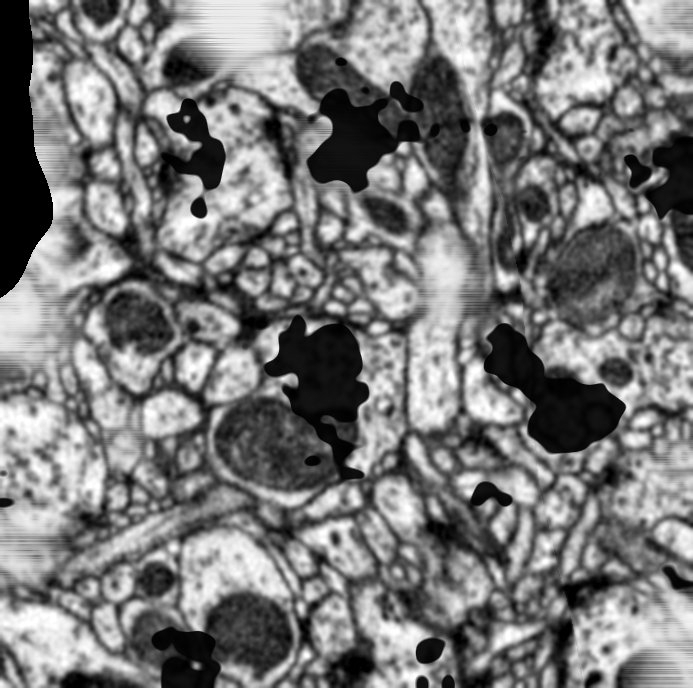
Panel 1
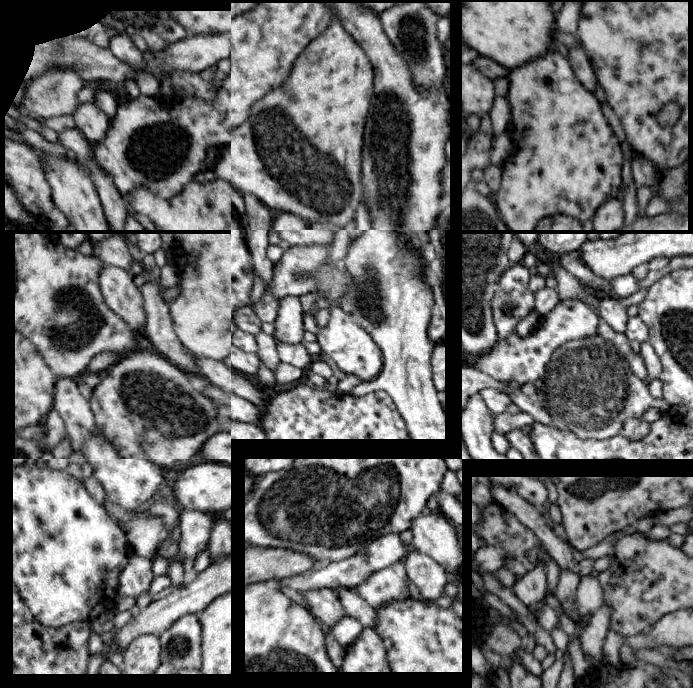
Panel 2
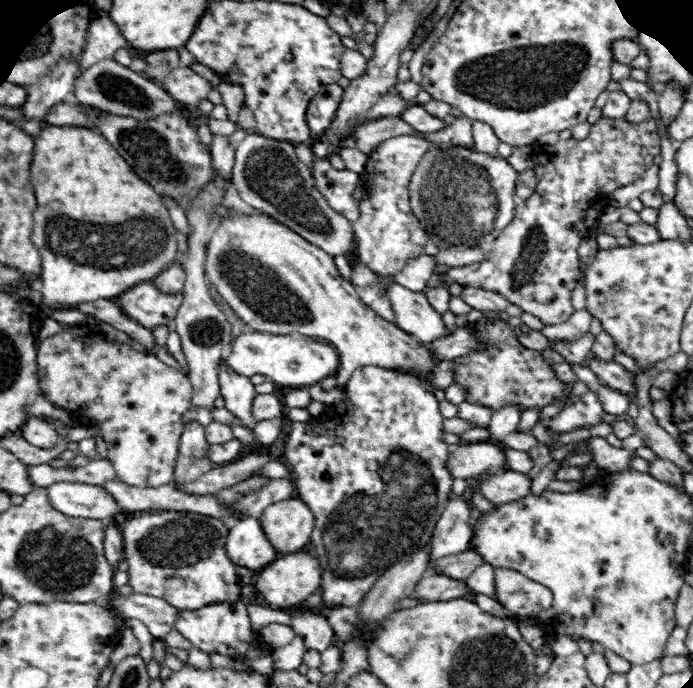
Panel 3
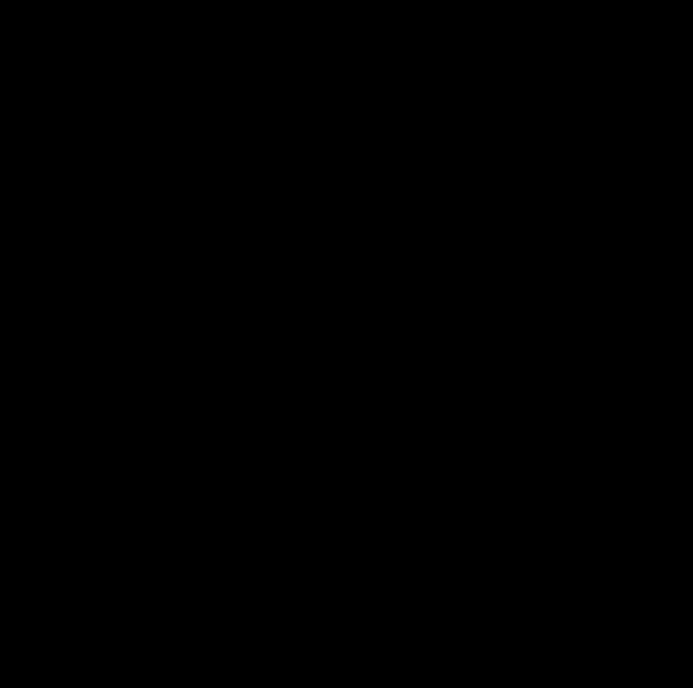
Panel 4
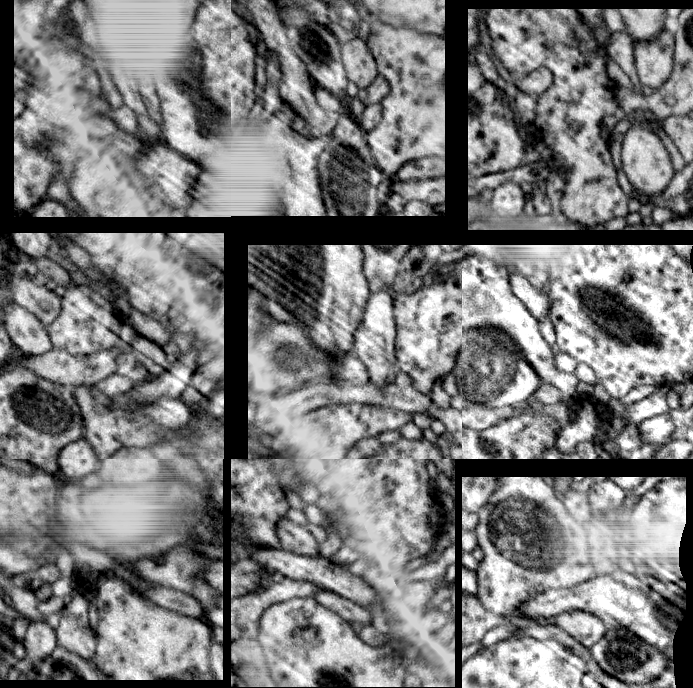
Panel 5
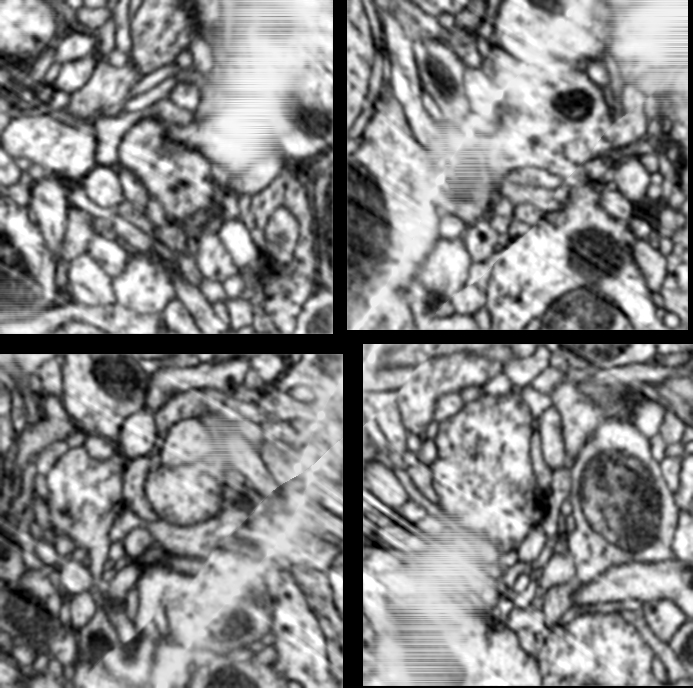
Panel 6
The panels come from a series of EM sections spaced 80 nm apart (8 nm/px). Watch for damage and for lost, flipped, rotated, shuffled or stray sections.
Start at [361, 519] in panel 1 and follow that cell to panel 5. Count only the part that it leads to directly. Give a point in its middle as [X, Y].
[352, 613]

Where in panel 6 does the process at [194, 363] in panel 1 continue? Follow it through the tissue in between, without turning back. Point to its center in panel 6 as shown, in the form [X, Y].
[139, 435]

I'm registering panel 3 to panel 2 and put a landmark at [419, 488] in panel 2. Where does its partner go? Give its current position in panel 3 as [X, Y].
[435, 437]

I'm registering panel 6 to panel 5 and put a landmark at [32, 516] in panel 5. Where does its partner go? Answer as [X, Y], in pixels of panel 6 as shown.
[97, 493]

